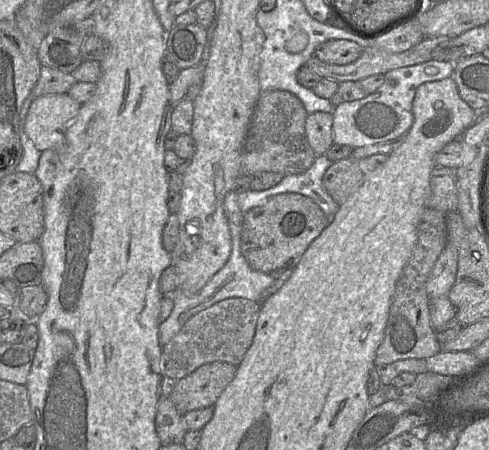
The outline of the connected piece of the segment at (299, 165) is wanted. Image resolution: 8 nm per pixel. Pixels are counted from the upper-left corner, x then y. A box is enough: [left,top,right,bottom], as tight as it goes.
[241,90,318,176]

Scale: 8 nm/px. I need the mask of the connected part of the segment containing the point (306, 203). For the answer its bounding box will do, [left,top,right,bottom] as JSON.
[241,192,327,272]

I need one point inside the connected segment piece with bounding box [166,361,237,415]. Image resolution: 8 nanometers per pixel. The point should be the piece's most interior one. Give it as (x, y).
(200, 389)

